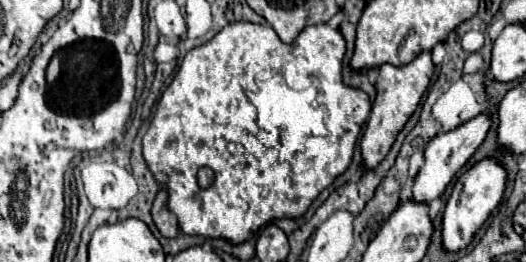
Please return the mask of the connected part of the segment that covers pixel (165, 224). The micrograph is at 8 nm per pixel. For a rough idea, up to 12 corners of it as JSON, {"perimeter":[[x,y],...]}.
{"perimeter":[[159,188],[151,214],[165,238],[179,234],[177,218],[167,208],[167,190]]}

